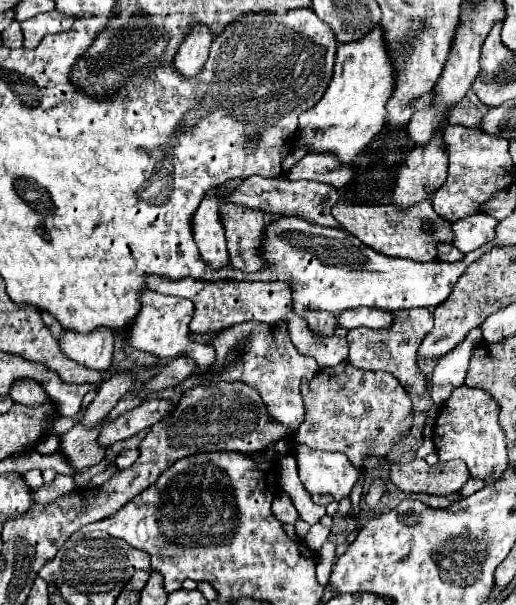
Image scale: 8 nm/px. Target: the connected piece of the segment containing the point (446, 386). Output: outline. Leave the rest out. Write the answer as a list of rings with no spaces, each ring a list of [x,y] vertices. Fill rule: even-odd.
[[[476,327],[474,331],[468,331],[466,339],[458,343],[458,347],[454,347],[450,353],[438,359],[438,365],[434,367],[430,377],[430,397],[436,407],[446,403],[452,391],[464,385],[472,353],[478,349],[478,345],[482,345],[480,327]]]

